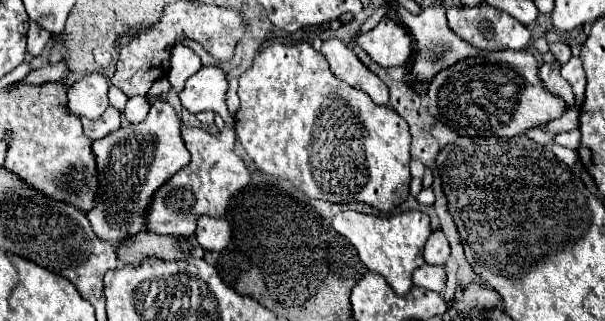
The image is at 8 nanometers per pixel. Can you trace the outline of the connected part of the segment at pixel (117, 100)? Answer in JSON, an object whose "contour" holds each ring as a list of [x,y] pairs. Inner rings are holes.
{"contour":[[[111,85],[108,91],[110,105],[116,107],[120,113],[124,112],[128,97],[117,87]]]}

